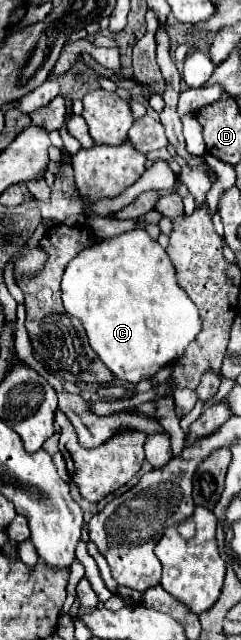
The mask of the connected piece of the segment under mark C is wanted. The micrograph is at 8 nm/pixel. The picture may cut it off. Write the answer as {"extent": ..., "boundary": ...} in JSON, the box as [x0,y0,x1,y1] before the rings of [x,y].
{"extent":[62,229,202,383],"boundary":[[[134,229],[118,237],[96,241],[78,253],[78,257],[68,263],[62,277],[62,301],[66,311],[82,321],[90,347],[98,353],[104,365],[114,373],[114,377],[126,383],[150,379],[162,367],[174,363],[178,357],[182,357],[202,327],[196,305],[178,285],[174,263],[160,243],[146,233],[146,229]]]}

